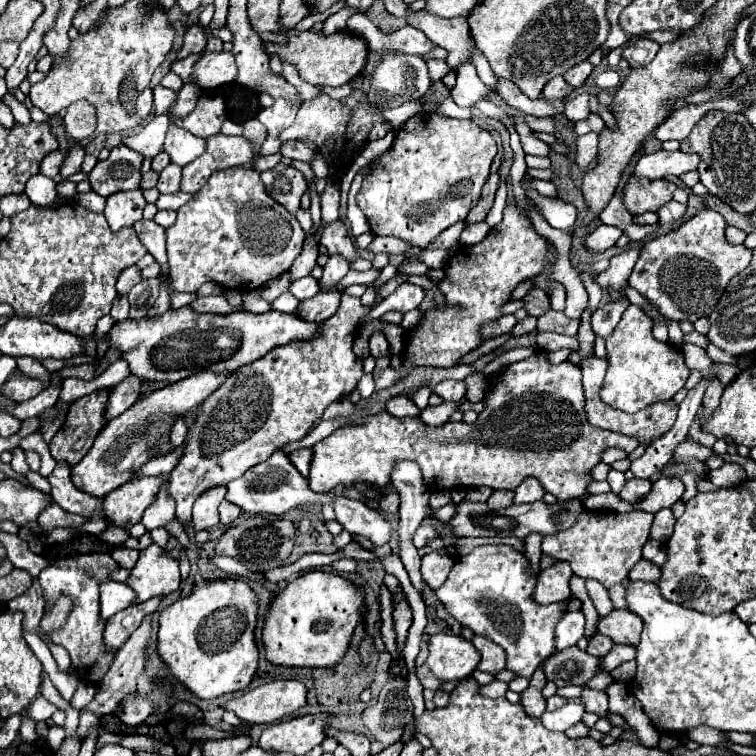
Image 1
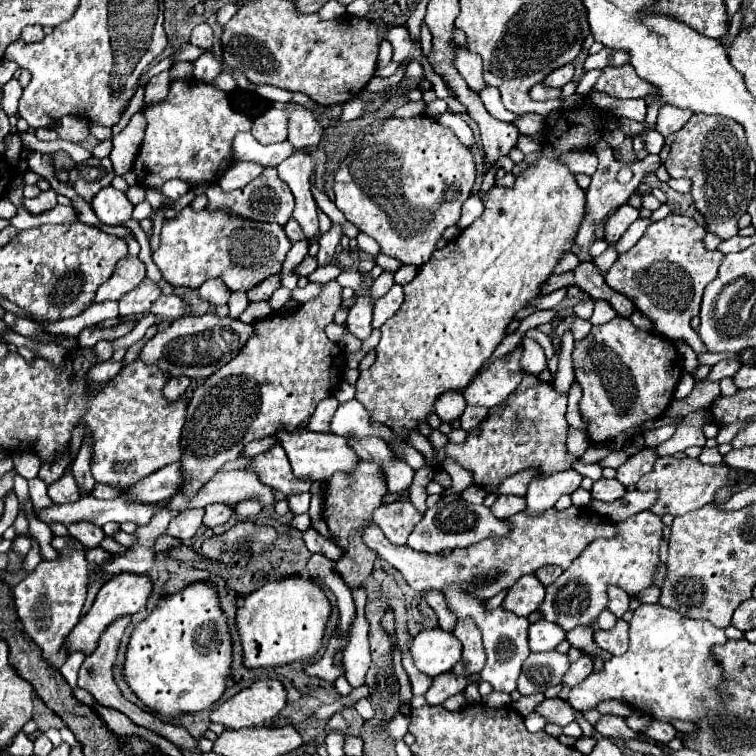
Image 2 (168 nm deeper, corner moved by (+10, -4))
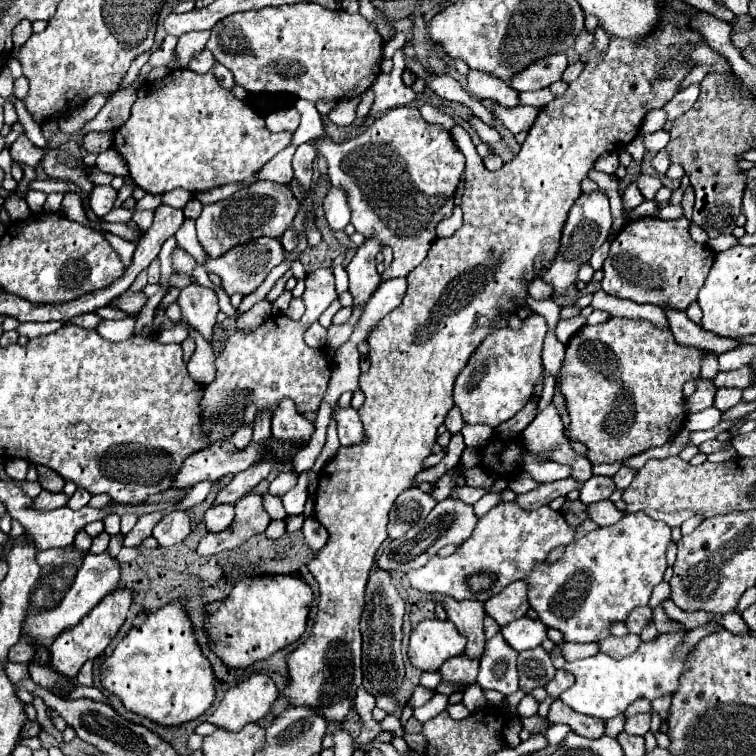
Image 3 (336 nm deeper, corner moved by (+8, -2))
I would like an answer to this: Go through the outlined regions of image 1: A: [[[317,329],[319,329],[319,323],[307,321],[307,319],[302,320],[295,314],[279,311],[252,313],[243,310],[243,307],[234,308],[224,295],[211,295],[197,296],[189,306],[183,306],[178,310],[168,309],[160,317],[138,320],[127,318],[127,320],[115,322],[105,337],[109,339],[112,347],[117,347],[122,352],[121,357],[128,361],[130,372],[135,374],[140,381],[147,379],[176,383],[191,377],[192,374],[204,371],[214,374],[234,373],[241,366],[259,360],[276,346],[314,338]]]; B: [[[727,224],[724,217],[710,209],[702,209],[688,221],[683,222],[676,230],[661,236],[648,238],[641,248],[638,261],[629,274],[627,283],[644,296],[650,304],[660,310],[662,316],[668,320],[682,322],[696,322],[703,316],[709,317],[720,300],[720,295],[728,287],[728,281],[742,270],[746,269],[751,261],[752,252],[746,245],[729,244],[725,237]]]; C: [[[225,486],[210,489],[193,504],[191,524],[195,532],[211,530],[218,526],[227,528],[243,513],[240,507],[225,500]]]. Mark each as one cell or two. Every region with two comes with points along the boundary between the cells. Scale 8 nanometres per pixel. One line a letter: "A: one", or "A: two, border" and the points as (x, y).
A: two, border (188, 308), (198, 312), (212, 313), (230, 313), (242, 309)
B: one
C: two, border (224, 500), (218, 507), (219, 525)

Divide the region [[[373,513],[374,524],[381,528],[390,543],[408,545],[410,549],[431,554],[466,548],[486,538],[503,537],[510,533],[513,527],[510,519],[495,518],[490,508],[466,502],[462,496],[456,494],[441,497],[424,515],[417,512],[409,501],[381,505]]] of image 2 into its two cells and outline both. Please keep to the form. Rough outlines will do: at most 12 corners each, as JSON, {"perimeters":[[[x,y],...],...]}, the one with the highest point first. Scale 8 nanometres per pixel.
{"perimeters":[[[443,496],[411,530],[410,549],[466,548],[512,531],[490,508]],[[409,501],[381,505],[374,524],[394,545],[407,545],[423,517]]]}

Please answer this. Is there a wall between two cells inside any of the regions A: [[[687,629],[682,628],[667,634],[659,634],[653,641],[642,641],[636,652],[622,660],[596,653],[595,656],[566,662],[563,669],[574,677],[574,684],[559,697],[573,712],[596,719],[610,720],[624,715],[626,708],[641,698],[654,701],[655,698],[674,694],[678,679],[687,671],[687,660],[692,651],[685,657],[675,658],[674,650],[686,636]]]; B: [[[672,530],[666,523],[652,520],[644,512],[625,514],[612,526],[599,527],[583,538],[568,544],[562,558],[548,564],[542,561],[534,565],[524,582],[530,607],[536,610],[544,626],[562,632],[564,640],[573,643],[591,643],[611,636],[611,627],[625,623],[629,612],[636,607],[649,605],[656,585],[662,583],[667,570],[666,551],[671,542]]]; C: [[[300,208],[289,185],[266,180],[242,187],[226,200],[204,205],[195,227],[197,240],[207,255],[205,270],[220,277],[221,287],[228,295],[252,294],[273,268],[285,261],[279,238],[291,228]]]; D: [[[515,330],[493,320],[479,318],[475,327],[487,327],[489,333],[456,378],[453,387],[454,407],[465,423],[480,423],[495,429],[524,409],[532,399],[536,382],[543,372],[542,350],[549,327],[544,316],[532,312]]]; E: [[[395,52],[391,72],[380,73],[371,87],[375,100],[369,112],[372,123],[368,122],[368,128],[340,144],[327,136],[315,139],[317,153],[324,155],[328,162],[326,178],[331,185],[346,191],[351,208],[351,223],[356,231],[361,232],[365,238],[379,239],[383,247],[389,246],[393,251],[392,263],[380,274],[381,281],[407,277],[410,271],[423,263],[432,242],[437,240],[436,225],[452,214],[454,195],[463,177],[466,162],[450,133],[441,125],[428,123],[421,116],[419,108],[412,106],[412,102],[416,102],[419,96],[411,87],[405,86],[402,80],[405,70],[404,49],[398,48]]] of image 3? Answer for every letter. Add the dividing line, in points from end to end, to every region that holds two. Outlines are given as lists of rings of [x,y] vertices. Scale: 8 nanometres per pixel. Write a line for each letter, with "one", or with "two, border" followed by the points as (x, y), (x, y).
A: one
B: one
C: two, border (278, 239), (264, 235), (235, 245), (217, 257), (207, 257)
D: one
E: two, border (411, 104), (392, 107), (372, 118)

